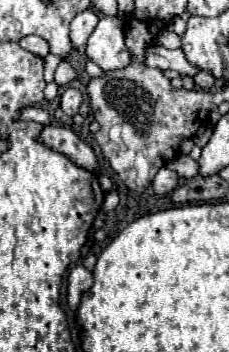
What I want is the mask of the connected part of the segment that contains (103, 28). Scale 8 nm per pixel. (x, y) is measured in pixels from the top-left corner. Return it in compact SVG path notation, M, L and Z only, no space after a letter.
M101 17L89 37L85 53L87 59L97 63L103 71L127 67L133 61L133 55L125 45L121 17Z

